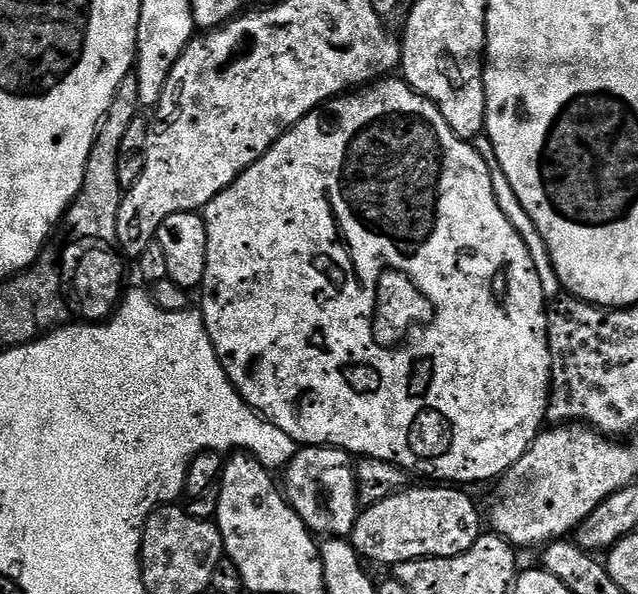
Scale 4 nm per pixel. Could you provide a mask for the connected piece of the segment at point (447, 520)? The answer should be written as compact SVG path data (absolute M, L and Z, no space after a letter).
M406 487L383 503L364 506L358 512L351 540L366 562L392 567L424 557L454 557L466 553L481 537L483 513L465 494L468 492L457 487L413 488Z

